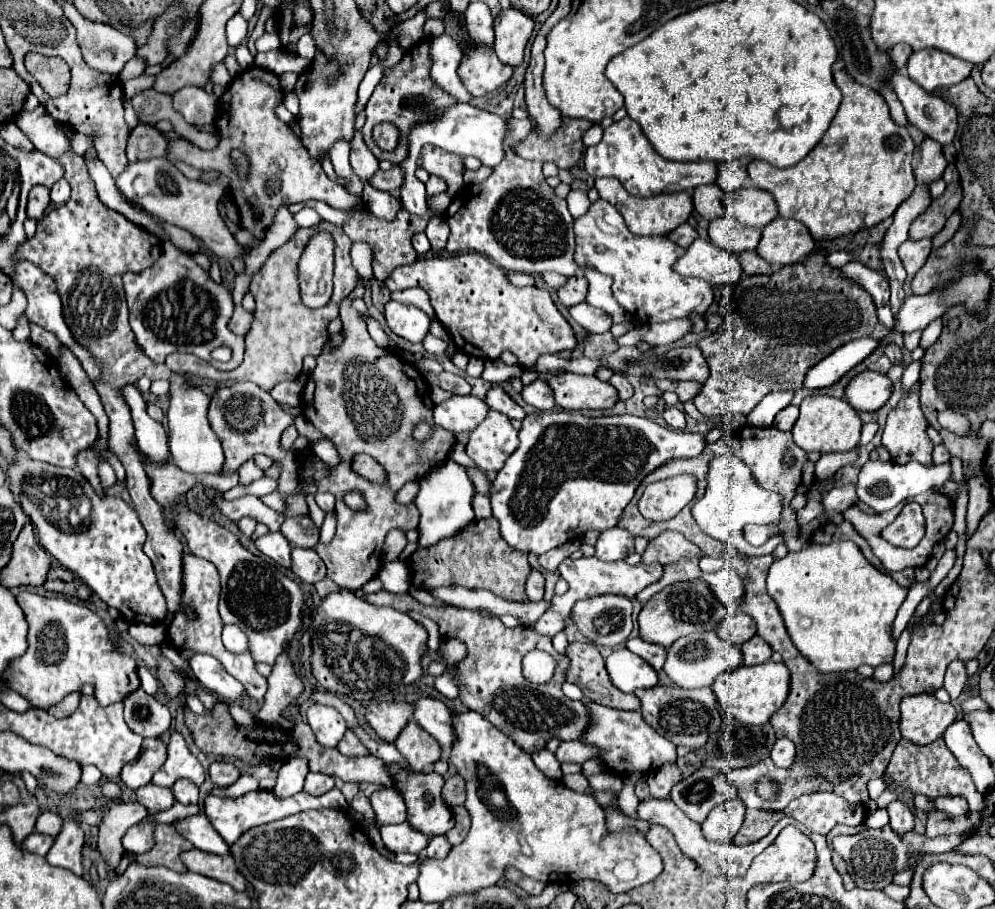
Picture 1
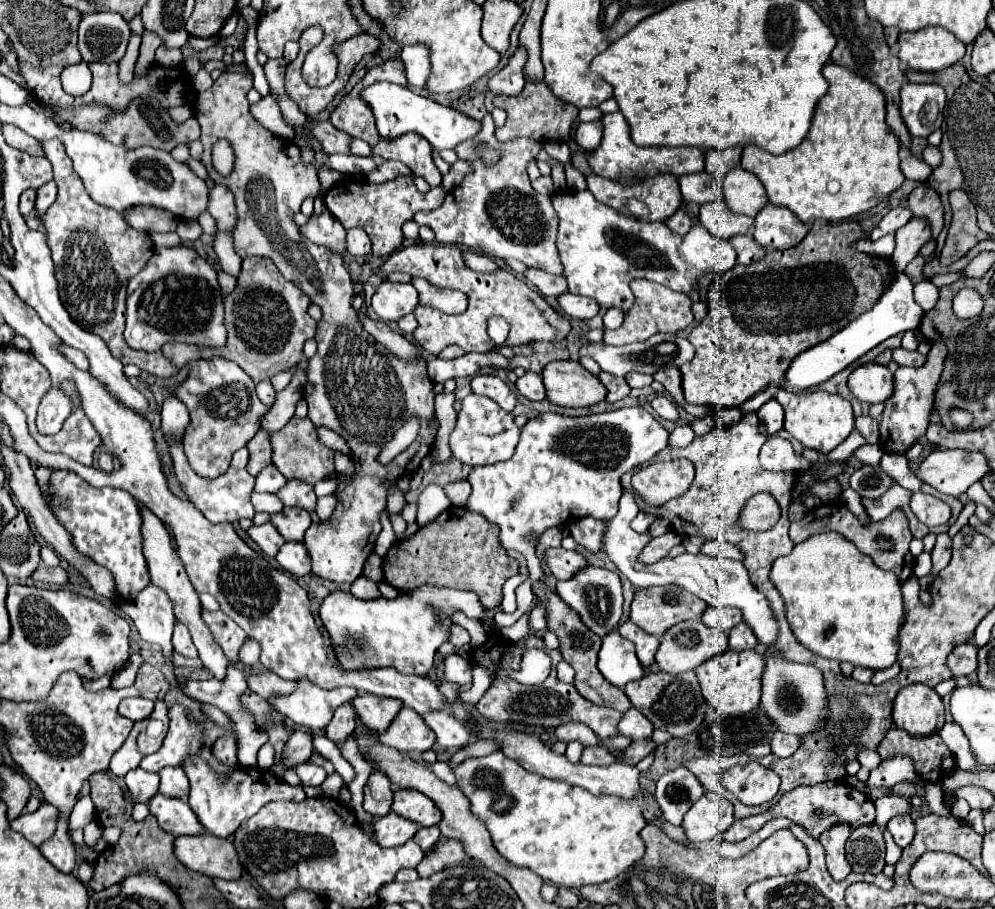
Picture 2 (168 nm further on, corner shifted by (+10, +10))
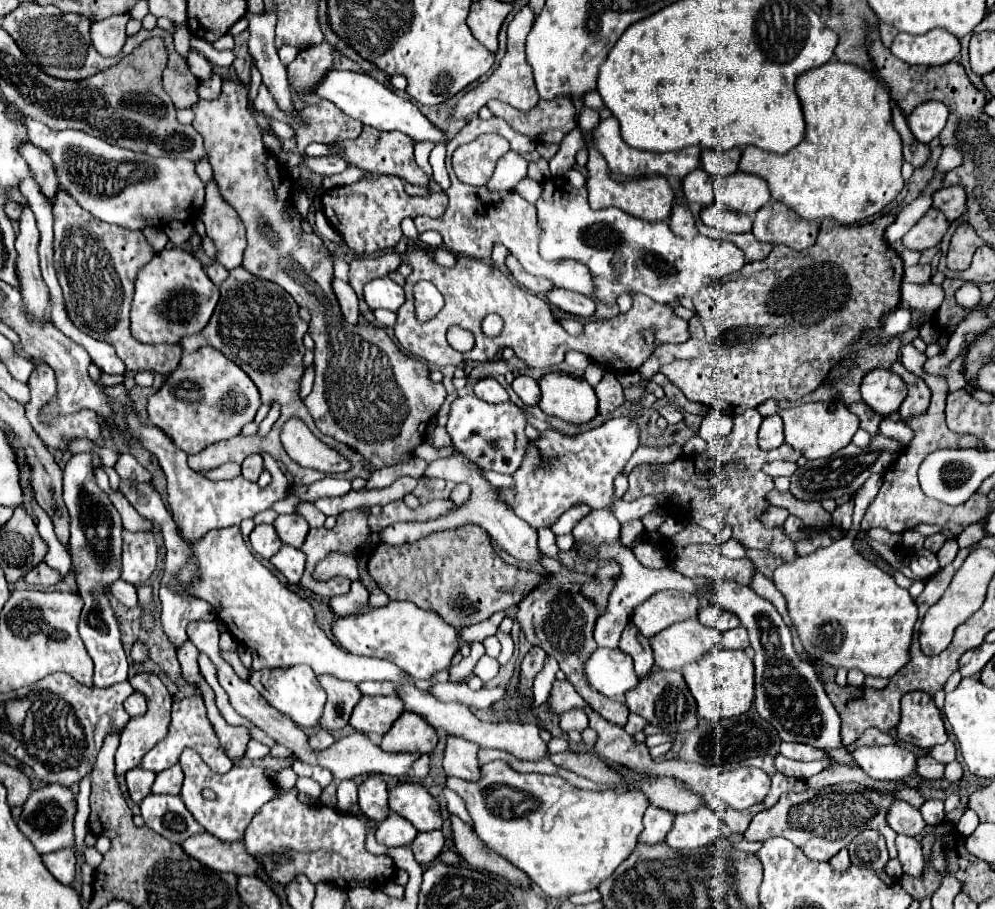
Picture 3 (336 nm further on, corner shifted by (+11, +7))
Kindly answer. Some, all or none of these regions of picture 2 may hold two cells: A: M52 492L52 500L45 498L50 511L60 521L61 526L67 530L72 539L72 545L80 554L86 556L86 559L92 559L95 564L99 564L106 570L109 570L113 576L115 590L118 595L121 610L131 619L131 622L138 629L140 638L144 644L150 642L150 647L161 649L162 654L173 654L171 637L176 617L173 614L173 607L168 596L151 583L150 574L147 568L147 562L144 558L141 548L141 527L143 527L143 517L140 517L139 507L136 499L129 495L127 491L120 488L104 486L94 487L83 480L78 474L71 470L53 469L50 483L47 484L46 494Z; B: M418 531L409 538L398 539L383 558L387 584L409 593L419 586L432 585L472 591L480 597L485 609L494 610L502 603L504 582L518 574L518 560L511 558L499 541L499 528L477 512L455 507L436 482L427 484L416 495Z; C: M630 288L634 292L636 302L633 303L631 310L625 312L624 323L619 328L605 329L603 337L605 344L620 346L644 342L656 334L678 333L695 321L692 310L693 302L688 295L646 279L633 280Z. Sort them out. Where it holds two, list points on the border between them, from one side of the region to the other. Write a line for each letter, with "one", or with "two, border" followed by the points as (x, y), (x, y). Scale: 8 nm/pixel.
A: two, border (150, 582), (134, 599), (121, 602)
B: two, border (453, 506), (442, 511), (430, 523), (419, 527)
C: one

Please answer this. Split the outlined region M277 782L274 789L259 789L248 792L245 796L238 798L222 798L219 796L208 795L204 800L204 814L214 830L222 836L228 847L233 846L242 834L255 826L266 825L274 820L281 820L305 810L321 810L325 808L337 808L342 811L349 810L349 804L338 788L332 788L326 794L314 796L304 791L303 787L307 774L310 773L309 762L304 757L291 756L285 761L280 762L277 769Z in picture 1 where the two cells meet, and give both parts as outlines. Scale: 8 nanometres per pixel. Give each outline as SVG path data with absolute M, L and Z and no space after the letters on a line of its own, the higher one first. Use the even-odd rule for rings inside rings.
M291 756L280 762L277 772L277 782L273 789L274 795L281 798L294 796L303 790L306 776L310 773L309 762L304 757Z
M332 788L332 790L320 796L308 794L303 789L298 794L287 798L274 795L273 789L254 790L238 798L222 798L208 795L204 800L203 807L204 814L210 821L211 826L222 836L223 841L226 842L228 847L233 846L234 842L237 842L242 837L242 834L250 830L250 828L266 825L274 820L281 820L291 814L304 812L305 810L321 810L325 808L337 808L342 811L349 810L349 804L338 788Z

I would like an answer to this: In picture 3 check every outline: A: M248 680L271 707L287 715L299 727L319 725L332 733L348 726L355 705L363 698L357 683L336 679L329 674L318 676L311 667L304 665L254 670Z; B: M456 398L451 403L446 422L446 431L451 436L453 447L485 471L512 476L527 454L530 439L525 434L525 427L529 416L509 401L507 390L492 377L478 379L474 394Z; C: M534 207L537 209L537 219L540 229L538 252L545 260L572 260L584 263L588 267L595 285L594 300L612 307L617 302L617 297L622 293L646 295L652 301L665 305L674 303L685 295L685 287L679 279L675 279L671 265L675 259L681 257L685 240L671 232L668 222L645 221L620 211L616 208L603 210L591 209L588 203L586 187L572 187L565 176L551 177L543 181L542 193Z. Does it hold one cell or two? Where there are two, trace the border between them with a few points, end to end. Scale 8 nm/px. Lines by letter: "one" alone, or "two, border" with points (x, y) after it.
A: two, border (318, 676), (318, 683), (325, 693), (322, 713), (318, 718), (319, 724)
B: two, border (473, 394), (491, 403), (508, 401)
C: one

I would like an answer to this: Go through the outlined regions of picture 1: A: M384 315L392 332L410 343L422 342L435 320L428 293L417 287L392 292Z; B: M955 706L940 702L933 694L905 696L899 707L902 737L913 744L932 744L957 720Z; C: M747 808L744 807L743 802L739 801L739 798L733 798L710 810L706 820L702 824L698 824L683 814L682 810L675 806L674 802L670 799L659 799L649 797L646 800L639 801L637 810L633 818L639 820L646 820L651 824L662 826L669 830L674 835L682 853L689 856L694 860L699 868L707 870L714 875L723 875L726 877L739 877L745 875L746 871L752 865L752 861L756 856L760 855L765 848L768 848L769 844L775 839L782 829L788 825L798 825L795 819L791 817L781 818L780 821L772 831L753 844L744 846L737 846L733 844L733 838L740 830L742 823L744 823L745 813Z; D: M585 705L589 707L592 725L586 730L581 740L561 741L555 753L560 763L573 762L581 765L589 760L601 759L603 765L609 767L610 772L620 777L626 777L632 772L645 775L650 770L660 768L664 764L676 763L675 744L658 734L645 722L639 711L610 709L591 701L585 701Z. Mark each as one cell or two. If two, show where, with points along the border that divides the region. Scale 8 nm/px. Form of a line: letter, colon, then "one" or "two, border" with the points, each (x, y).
A: two, border (391, 300), (419, 307), (432, 321)
B: one
C: two, border (701, 824), (701, 833), (707, 840), (732, 842)
D: two, border (580, 741), (599, 748), (602, 751), (601, 758)

